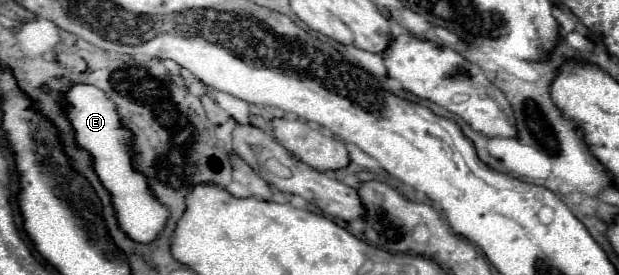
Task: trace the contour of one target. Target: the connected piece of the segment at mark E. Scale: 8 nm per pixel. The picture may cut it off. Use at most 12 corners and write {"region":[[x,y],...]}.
{"region":[[93,85],[71,87],[67,117],[113,197],[121,229],[153,241],[167,209],[133,171],[133,137]]}

